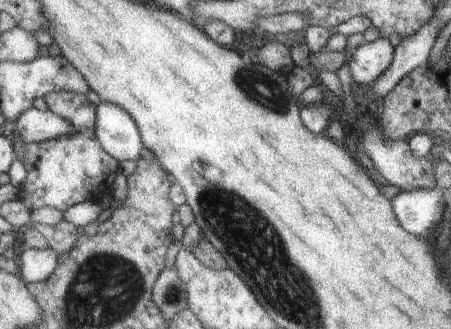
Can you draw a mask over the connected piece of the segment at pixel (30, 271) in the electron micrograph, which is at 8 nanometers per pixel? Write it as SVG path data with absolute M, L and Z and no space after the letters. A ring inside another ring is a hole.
M52 247L46 251L26 249L18 261L22 263L22 279L26 281L26 285L30 285L42 283L52 277L60 265L60 255Z

